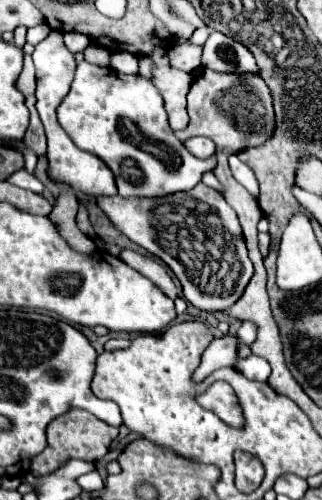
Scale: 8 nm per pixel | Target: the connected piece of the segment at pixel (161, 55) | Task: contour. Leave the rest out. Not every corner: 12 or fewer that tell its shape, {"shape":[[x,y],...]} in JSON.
{"shape":[[168,50],[152,60],[152,84],[164,98],[168,124],[188,124],[186,94],[192,74],[172,68]]}

